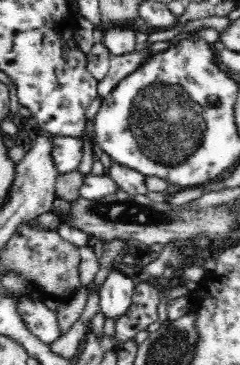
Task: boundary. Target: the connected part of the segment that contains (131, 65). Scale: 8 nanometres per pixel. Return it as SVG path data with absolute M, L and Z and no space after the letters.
M144 47L123 55L111 55L110 70L103 80L98 81L97 93L102 98L108 96L120 81L136 72L153 54L152 49Z

